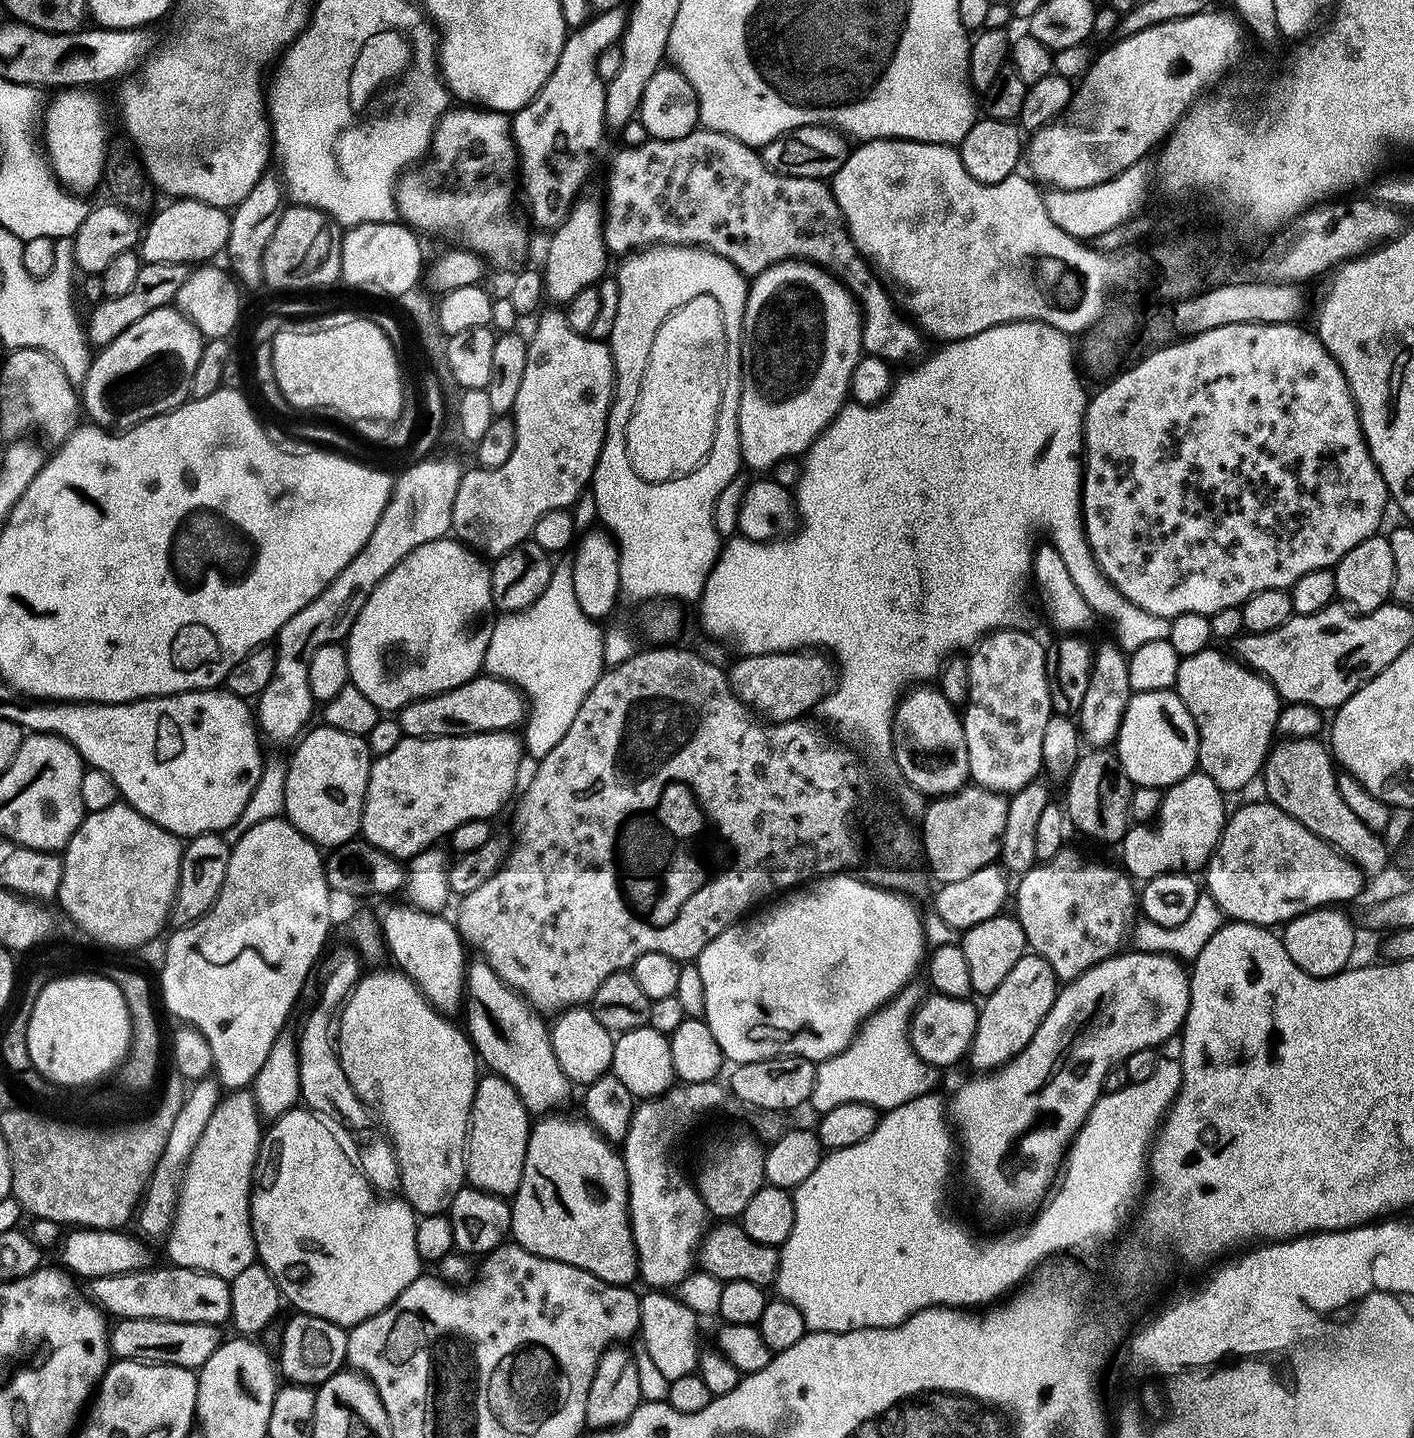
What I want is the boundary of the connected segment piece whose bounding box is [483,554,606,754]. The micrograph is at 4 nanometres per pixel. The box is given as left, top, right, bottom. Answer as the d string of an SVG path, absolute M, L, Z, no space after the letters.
M561 555L553 561L546 590L521 611L503 613L492 625L490 642L484 655L483 671L511 682L526 697L526 723L522 731L525 753L543 754L554 750L570 730L586 694L606 670L603 629L578 606L574 593L572 556Z

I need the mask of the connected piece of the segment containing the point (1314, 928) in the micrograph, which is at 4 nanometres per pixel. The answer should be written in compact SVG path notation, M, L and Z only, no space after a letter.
M1339 907L1315 908L1289 920L1282 928L1286 954L1302 972L1311 976L1336 976L1353 963L1352 951L1356 948L1356 928Z

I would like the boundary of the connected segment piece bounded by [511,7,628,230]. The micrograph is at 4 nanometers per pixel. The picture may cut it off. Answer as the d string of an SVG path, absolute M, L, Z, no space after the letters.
M623 7L606 8L606 9L597 11L595 13L595 15L593 15L587 22L585 22L583 24L583 26L581 26L575 30L569 31L567 33L566 39L564 41L564 45L562 46L562 54L558 58L558 62L554 66L554 70L550 74L550 78L546 78L546 82L542 86L542 90L538 90L538 94L531 100L531 102L529 102L528 105L525 106L525 108L519 108L519 110L517 110L517 112L511 117L512 141L514 141L516 144L516 154L518 157L518 188L519 188L519 191L522 193L522 200L523 200L523 196L524 196L524 204L526 207L528 207L529 218L532 219L533 222L536 223L537 226L540 228L548 228L547 230L555 230L555 229L560 227L561 222L563 222L563 220L565 220L565 218L568 216L568 211L570 211L572 209L572 205L576 203L578 197L581 195L581 193L583 193L585 191L585 189L583 190L584 183L587 182L588 175L591 174L592 167L594 167L596 164L596 155L598 155L599 152L602 151L604 148L604 132L606 133L606 125L604 123L604 90L606 87L606 81L604 81L603 78L601 78L601 76L598 74L598 70L596 69L596 59L598 58L598 54L602 54L602 50L606 50L607 48L615 48L615 47L617 47L617 45L619 45L619 43L620 43L620 41L624 35L624 27L627 26L627 24L628 24L628 12L625 11L625 9Z

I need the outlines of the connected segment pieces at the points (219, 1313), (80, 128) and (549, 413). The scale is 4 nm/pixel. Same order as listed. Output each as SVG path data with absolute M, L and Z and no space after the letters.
M167 1266L168 1268L141 1268L139 1272L123 1272L117 1276L99 1276L91 1281L90 1296L105 1313L125 1320L165 1320L166 1322L202 1322L217 1326L227 1325L232 1318L231 1286L229 1281L198 1269Z
M65 88L57 91L52 101L47 101L42 112L42 148L60 183L73 194L88 194L101 186L105 179L106 161L109 159L108 128L104 125L104 108L88 88Z
M541 311L539 313L539 316L541 315L540 321L537 322L532 336L529 335L527 337L528 353L526 354L526 370L522 373L522 386L518 386L518 398L516 399L514 409L516 441L514 442L513 452L506 462L503 462L497 468L476 466L473 472L465 471L460 477L458 494L454 494L451 531L454 533L455 539L467 544L469 548L475 550L484 558L495 558L506 554L506 550L518 546L523 540L531 537L532 531L534 530L534 522L538 522L538 518L542 518L542 514L546 514L550 510L558 510L559 508L571 509L573 507L572 503L583 492L585 495L586 489L592 483L592 475L594 474L595 464L598 462L598 454L602 450L602 442L604 441L604 436L607 434L608 412L612 406L616 378L616 371L612 365L612 351L609 350L607 343L603 339L593 338L591 335L583 332L575 332L570 326L567 315L563 311L552 311L556 312Z

